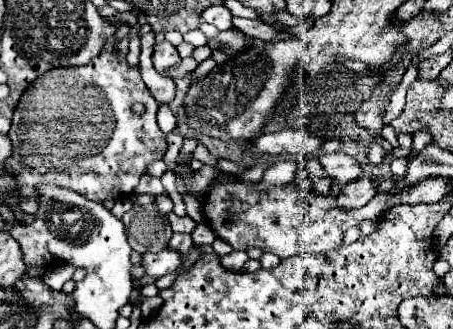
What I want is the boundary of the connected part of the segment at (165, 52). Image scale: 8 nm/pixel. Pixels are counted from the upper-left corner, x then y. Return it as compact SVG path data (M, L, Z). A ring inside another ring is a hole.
M164 40L164 42L154 44L154 56L152 56L152 60L154 60L154 68L156 68L162 76L166 76L166 70L168 70L172 64L176 64L176 62L180 60L180 56L178 56L176 46L172 46L168 40Z

